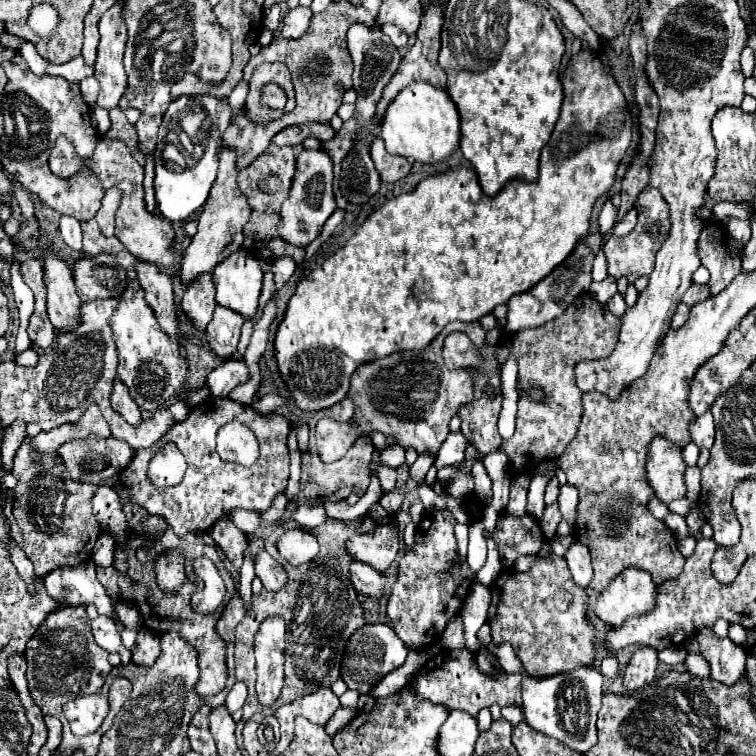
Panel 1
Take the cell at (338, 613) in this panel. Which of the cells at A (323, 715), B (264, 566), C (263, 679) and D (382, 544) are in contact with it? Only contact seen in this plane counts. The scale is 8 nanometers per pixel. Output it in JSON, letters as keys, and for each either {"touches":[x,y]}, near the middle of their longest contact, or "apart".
{"A":{"touches":[312,692]},"B":{"touches":[280,588]},"C":{"touches":[284,658]},"D":{"touches":[354,536]}}

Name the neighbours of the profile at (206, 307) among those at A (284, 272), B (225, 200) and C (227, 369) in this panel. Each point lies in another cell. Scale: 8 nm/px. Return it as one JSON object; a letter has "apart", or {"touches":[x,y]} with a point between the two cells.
{"A":"apart","B":{"touches":[198,277]},"C":"apart"}

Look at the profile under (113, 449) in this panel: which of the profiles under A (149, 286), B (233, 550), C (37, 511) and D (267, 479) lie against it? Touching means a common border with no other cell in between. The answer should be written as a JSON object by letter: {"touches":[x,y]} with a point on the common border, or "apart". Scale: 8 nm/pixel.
{"A":"apart","B":"apart","C":{"touches":[74,440]},"D":{"touches":[123,469]}}

